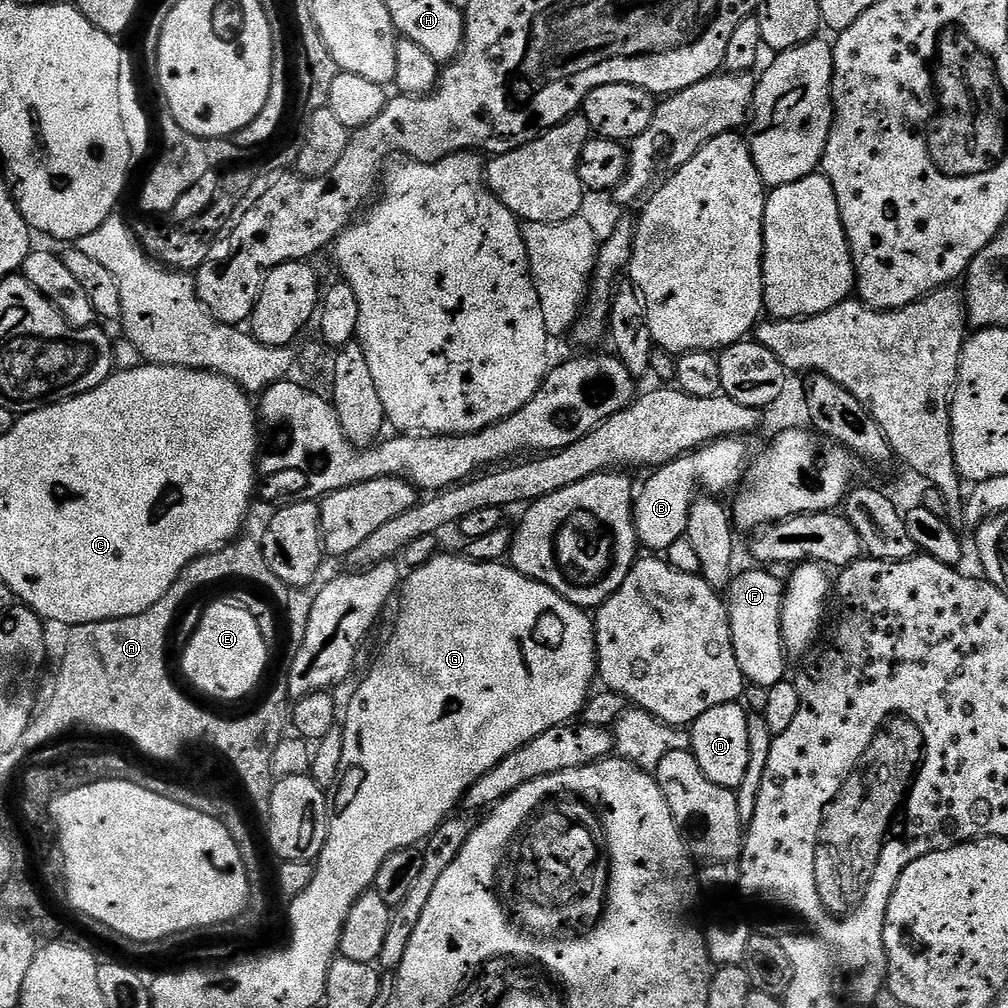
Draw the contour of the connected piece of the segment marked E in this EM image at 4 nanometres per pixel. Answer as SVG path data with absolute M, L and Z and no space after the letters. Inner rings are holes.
M239 603L212 604L184 648L184 672L196 688L220 700L240 700L256 688L268 668L270 645L262 642L258 622Z

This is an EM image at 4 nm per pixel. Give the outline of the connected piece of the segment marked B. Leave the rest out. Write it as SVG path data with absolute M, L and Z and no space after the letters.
M734 436L715 440L686 456L679 456L677 460L659 465L649 475L653 476L645 482L644 489L635 493L632 512L632 517L636 520L637 541L643 547L645 544L649 553L667 553L668 548L674 546L674 542L685 539L692 502L698 496L696 487L705 488L703 491L708 494L728 491L731 493L743 481L750 463L748 448L744 443L743 439Z

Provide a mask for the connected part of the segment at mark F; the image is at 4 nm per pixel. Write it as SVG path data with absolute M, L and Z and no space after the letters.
M764 568L740 571L732 578L726 592L726 607L731 626L731 638L738 666L747 683L759 688L772 688L785 679L786 659L781 638L781 606L785 585Z

